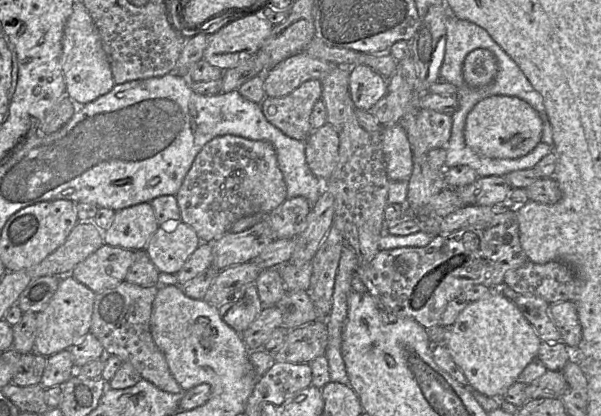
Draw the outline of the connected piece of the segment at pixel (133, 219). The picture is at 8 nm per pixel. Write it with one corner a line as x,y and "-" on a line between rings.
150,202
139,203
115,211
109,228
103,232
106,245
127,250
144,250
159,227

